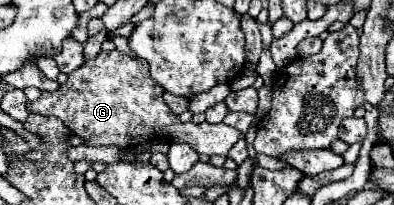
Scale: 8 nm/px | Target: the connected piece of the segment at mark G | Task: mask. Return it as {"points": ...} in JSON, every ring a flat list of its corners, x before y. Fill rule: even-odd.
{"points":[[117,49,101,51,95,59,85,61,79,69,69,73,67,83,57,91,43,91,39,99,27,103,27,111,57,117,91,147,135,147,149,141,172,139,175,143,189,143,197,153,227,155,243,137,243,133,235,133,235,129,225,123,181,122,165,105,163,87,151,81,147,61,127,57]]}

